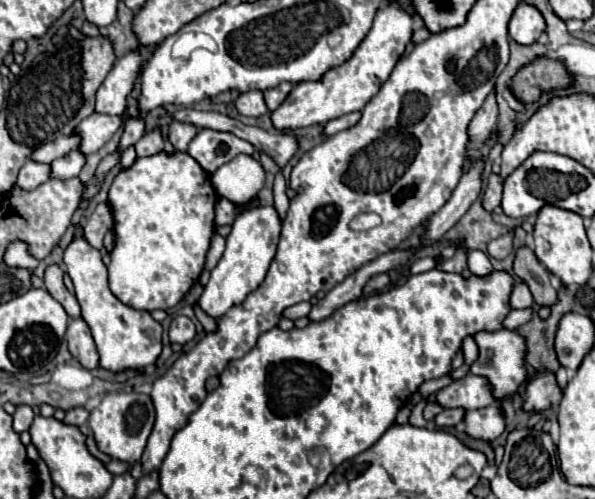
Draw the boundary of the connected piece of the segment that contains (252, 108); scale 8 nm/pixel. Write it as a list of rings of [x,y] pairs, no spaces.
[[[253,89],[253,91],[247,91],[247,93],[241,93],[235,101],[235,107],[241,115],[247,115],[247,117],[261,117],[267,113],[267,105],[263,101],[263,93]]]

